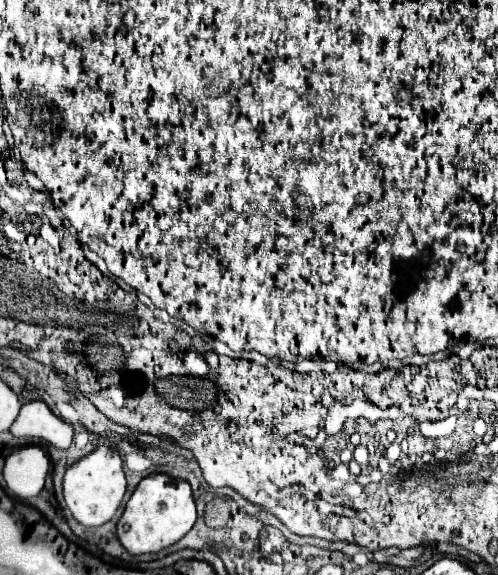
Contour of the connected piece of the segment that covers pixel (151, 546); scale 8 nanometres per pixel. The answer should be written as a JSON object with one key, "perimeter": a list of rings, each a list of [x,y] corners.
{"perimeter":[[[150,474],[132,492],[116,524],[116,536],[130,554],[152,554],[176,544],[196,522],[196,506],[190,484],[174,482],[166,474]]]}

